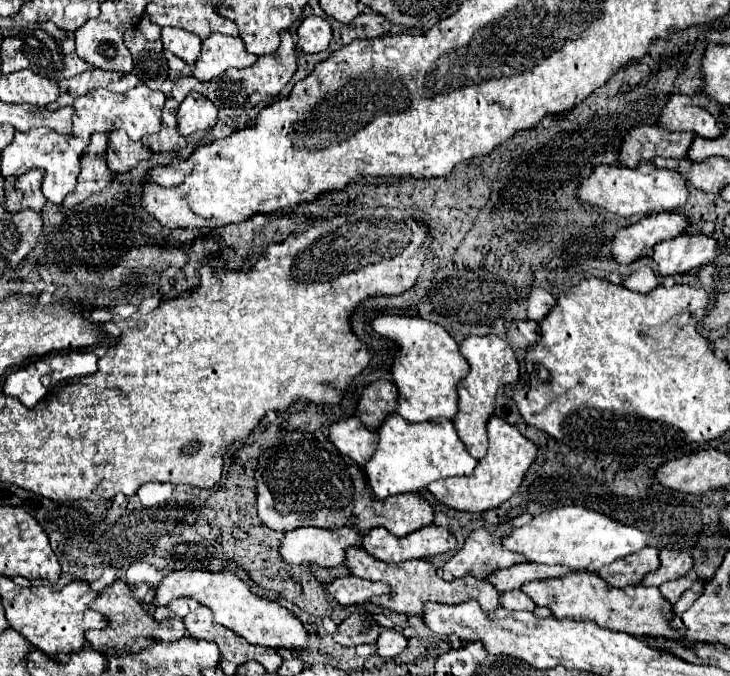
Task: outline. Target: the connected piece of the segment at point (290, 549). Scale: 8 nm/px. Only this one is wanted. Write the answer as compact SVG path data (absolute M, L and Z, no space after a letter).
M341 526L339 530L299 528L285 534L281 540L281 556L287 564L319 564L325 568L345 562L345 552L363 540L353 526Z

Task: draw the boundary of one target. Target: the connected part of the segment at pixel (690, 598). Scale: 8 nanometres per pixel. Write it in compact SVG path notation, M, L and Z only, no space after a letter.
M687 590L687 592L679 598L679 602L673 606L673 612L675 612L675 614L683 614L685 610L689 610L689 606L693 606L693 602L697 600L697 596L699 596L699 592Z

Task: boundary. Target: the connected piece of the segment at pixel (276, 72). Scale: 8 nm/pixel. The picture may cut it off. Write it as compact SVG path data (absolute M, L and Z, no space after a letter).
M288 30L280 33L280 45L277 52L273 54L267 54L267 56L259 56L259 60L249 66L249 68L243 68L243 70L237 70L237 68L229 68L225 70L225 74L221 74L221 78L217 80L209 80L209 82L199 82L195 80L193 76L187 76L187 78L179 78L173 86L173 98L179 102L183 100L189 92L199 92L203 94L205 98L209 98L217 110L229 118L237 118L241 116L243 112L249 112L251 108L255 108L259 102L267 100L269 96L275 96L283 90L283 86L291 80L291 76L295 74L297 70L297 52L295 52L295 42L293 42L293 36Z

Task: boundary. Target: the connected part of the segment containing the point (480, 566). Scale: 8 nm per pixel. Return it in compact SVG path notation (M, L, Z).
M485 526L473 530L465 540L465 546L455 552L453 558L443 566L441 576L445 580L455 580L471 574L479 580L487 580L487 576L491 576L495 570L511 568L519 562L525 562L521 554L503 550L501 540L507 536L509 530L509 526Z

